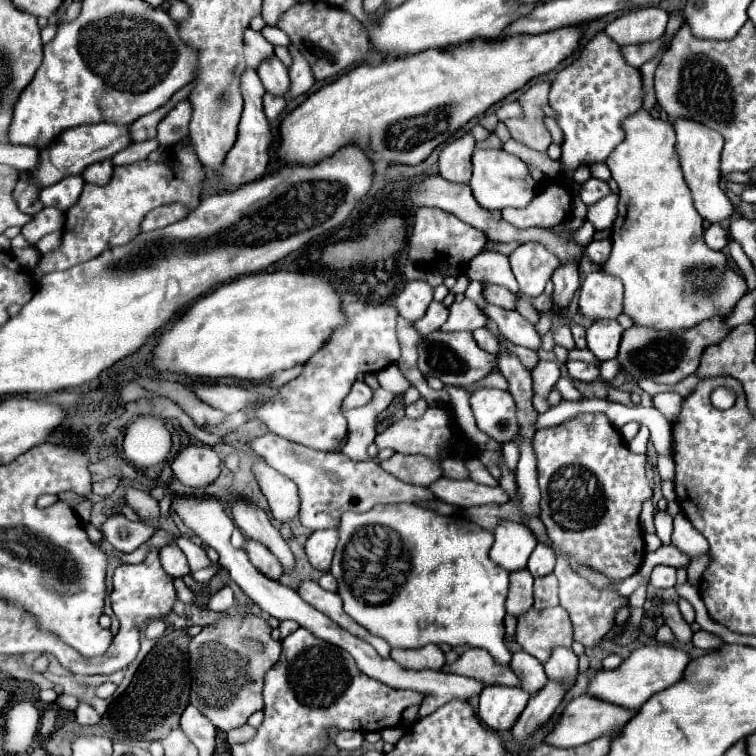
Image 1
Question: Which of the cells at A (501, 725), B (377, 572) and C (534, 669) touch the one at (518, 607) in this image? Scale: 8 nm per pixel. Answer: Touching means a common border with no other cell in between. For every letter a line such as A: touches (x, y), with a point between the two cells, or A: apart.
A: apart
B: touches (507, 594)
C: apart

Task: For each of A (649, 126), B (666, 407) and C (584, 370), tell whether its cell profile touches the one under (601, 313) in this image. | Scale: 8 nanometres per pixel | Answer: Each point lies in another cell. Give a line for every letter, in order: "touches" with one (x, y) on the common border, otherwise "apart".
A: touches (621, 284)
B: apart
C: apart

